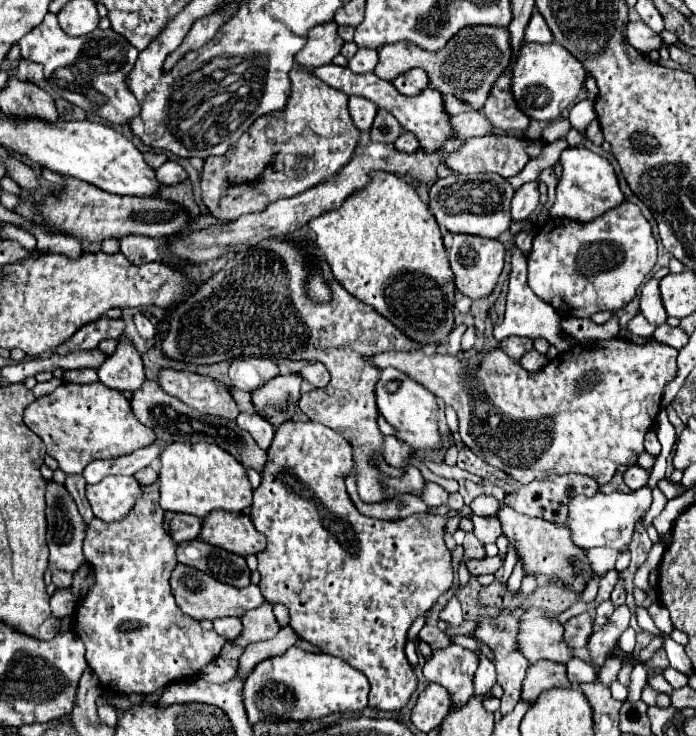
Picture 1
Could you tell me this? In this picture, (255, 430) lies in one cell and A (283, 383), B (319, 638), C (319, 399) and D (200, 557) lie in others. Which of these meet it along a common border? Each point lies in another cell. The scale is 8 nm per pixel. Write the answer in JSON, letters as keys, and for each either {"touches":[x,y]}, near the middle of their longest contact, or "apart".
{"A":{"touches":[265,418]},"B":{"touches":[272,438]},"C":"apart","D":"apart"}

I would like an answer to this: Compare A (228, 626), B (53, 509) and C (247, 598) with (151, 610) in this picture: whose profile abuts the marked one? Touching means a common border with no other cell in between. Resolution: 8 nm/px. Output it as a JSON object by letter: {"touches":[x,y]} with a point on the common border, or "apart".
{"A":{"touches":[220,635]},"B":{"touches":[83,543]},"C":{"touches":[175,599]}}

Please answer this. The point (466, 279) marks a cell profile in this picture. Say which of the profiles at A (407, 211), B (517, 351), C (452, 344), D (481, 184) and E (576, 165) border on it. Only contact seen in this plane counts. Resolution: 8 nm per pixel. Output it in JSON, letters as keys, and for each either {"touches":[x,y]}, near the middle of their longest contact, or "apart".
{"A":{"touches":[451,272]},"B":"apart","C":"apart","D":{"touches":[475,235]},"E":"apart"}

